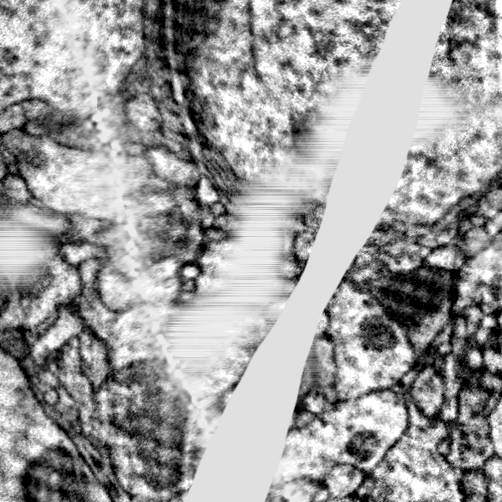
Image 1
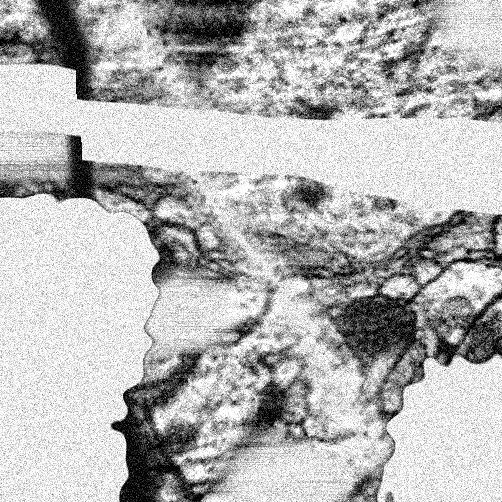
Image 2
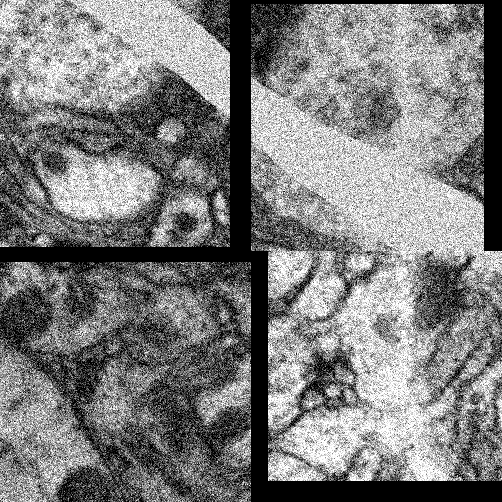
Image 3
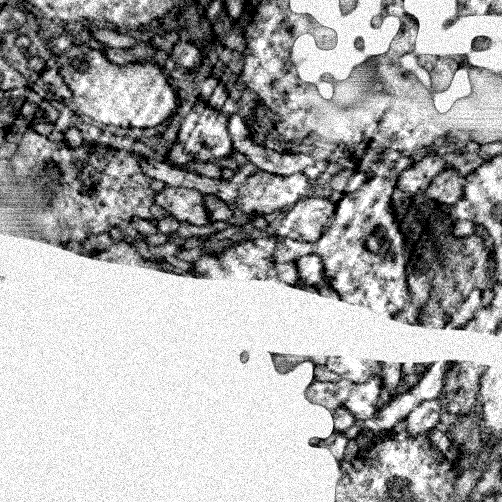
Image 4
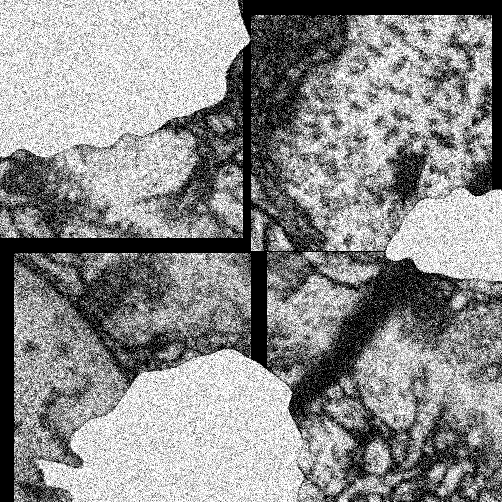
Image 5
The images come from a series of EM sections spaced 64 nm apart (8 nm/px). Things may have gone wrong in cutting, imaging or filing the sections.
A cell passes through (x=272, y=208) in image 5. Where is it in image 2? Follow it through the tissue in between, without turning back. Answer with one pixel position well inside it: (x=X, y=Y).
(x=171, y=211)

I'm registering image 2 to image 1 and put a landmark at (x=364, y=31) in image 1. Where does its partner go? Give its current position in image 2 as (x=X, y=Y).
(x=386, y=34)

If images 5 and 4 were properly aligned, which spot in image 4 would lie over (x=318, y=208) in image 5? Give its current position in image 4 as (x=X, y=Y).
(x=276, y=94)

